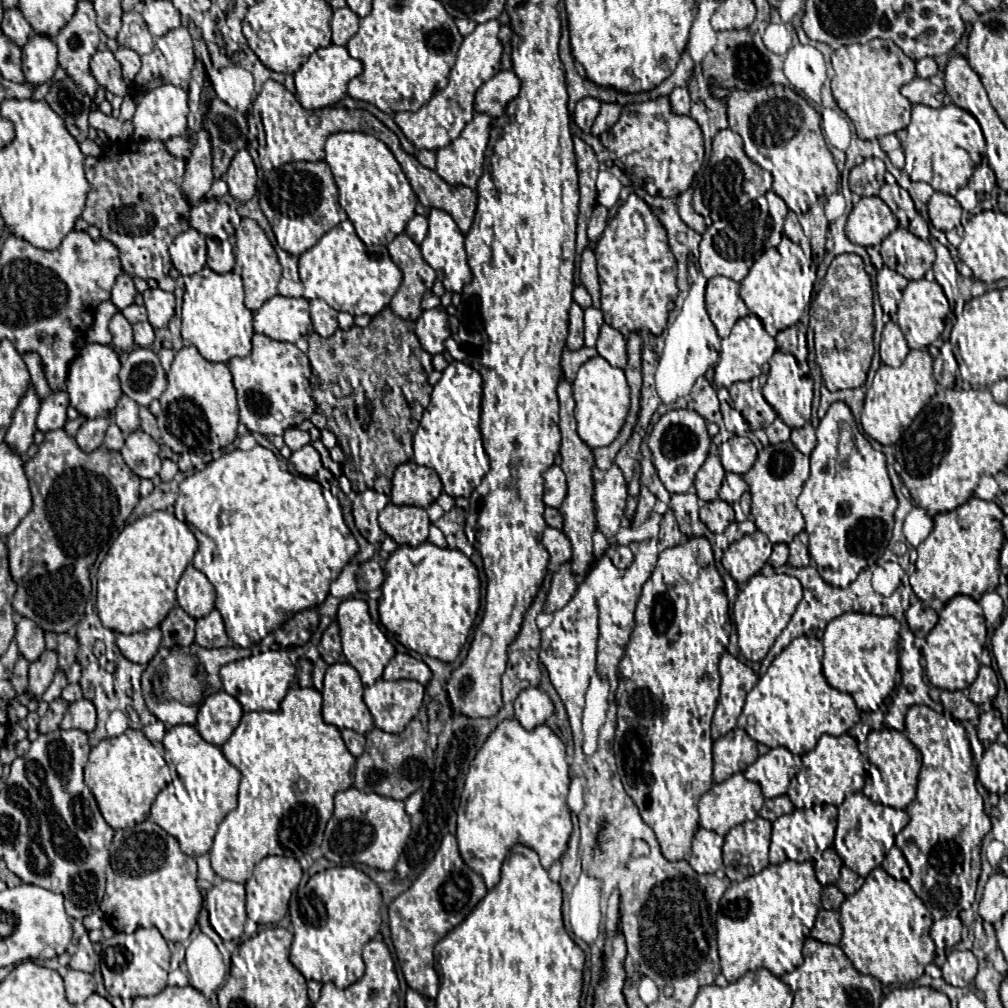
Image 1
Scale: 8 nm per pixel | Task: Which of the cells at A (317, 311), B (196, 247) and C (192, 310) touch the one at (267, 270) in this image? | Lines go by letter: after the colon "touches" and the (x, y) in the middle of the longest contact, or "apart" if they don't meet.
A: apart
B: apart
C: touches (244, 292)

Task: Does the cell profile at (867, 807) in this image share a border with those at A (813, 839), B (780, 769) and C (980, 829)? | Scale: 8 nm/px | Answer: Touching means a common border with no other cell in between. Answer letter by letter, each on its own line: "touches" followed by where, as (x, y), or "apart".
A: touches (835, 826)
B: apart
C: touches (904, 827)

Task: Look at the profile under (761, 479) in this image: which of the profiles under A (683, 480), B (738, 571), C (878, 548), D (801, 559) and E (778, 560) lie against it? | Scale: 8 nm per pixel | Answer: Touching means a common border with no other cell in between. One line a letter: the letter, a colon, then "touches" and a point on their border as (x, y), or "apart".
A: apart
B: touches (765, 535)
C: touches (801, 492)
D: touches (795, 536)
E: touches (781, 544)

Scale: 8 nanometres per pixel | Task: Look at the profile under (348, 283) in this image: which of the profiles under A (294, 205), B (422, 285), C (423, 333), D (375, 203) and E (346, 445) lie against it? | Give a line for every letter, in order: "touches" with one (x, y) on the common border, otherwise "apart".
A: touches (321, 237)
B: touches (399, 269)
C: apart
D: touches (359, 236)
E: touches (380, 311)

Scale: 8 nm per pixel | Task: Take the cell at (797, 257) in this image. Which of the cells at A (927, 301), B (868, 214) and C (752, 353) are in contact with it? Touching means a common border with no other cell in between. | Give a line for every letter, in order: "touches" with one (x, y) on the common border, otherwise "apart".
A: apart
B: apart
C: touches (761, 323)

